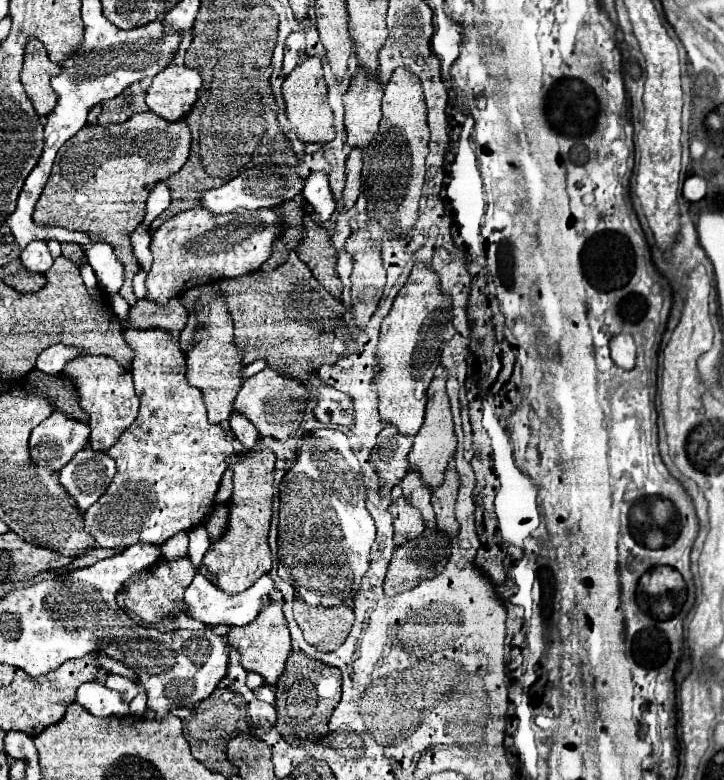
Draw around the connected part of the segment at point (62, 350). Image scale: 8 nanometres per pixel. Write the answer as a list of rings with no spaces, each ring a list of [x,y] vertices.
[[[50,346],[48,350],[40,352],[40,358],[36,362],[36,370],[44,374],[58,374],[64,368],[64,362],[70,362],[78,356],[76,348],[68,346]]]

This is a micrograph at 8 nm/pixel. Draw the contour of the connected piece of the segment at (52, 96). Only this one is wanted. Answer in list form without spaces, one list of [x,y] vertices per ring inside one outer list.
[[[30,38],[26,44],[24,64],[20,72],[20,82],[40,116],[46,116],[56,104],[56,92],[50,86],[52,74],[58,74],[60,66],[54,64],[40,40]]]

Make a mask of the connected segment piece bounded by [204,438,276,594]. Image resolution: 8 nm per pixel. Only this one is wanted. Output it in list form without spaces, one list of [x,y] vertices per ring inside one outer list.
[[[260,438],[256,450],[228,456],[228,466],[234,476],[234,492],[228,500],[228,526],[220,540],[214,540],[204,554],[204,566],[216,574],[216,586],[226,594],[240,594],[252,586],[262,574],[268,574],[272,568],[270,548],[268,548],[268,528],[272,518],[272,482],[274,482],[274,452]]]

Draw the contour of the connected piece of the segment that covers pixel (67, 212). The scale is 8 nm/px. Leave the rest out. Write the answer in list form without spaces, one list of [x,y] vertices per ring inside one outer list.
[[[152,110],[134,114],[124,124],[86,124],[84,130],[80,130],[76,136],[72,136],[62,148],[60,154],[56,154],[56,162],[52,166],[50,180],[46,182],[34,210],[34,222],[48,224],[48,226],[62,226],[66,230],[80,230],[88,234],[94,242],[108,242],[116,250],[116,258],[120,258],[124,266],[124,284],[120,288],[120,296],[134,306],[136,296],[132,292],[132,276],[140,270],[134,254],[132,254],[132,242],[130,234],[136,230],[136,226],[146,216],[146,198],[156,182],[166,180],[174,172],[178,172],[190,154],[190,128],[184,122],[164,122],[164,118],[156,118]]]

